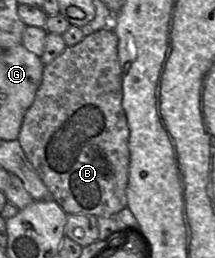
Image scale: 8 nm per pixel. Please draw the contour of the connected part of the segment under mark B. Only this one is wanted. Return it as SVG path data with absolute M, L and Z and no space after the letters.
M112 27L98 30L43 68L42 81L31 106L25 112L18 141L26 158L47 187L51 198L66 214L95 217L117 216L127 205L130 130L122 105L122 70L118 57L118 37Z

